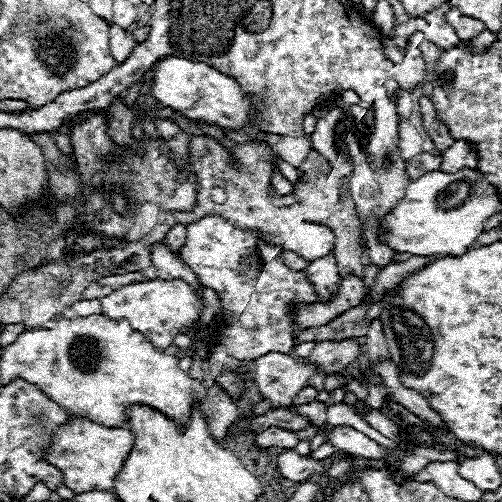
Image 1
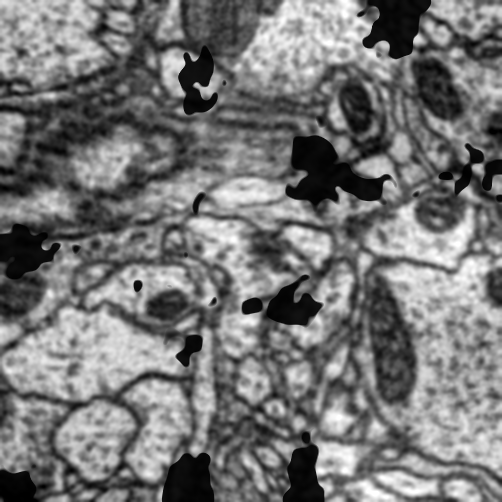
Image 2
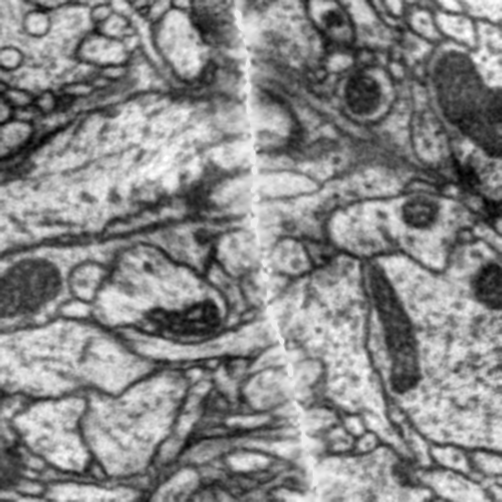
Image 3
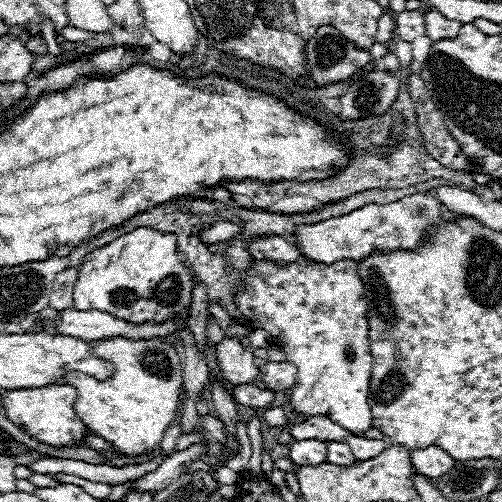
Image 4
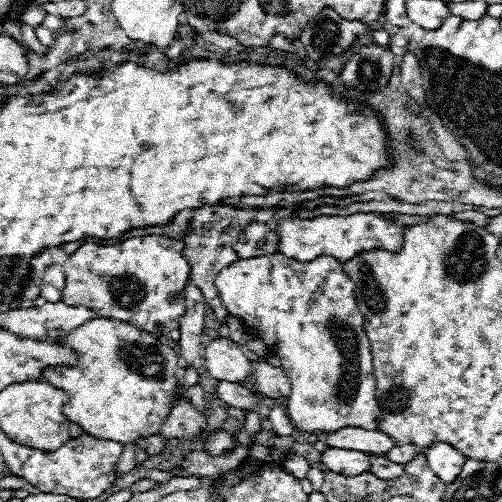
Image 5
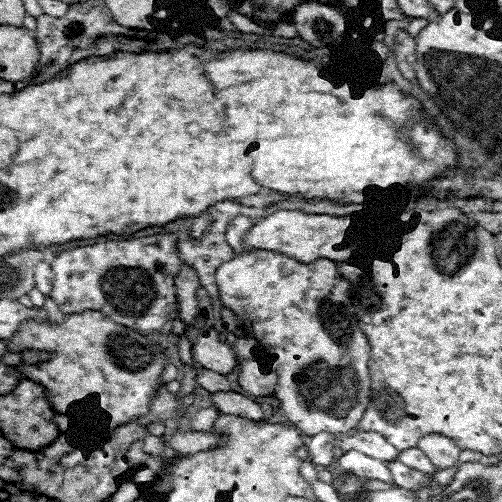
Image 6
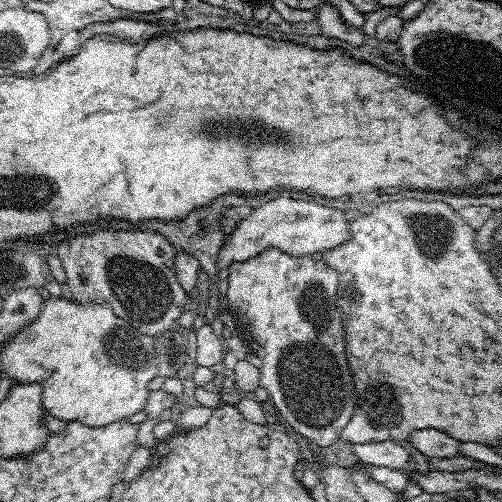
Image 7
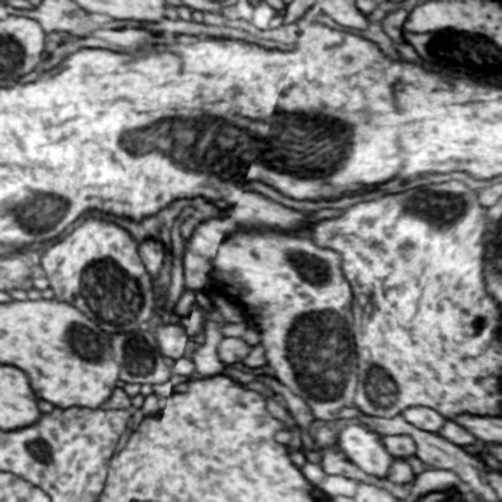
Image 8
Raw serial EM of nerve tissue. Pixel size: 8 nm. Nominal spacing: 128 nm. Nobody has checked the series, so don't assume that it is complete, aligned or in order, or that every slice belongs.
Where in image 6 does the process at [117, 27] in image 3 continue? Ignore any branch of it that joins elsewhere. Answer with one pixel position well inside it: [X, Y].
[50, 6]

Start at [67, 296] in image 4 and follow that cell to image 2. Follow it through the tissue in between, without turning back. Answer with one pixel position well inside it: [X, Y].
[88, 277]

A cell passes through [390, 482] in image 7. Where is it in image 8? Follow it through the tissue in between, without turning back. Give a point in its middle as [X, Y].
[401, 473]

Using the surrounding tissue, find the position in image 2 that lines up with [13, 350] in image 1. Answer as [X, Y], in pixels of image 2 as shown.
[27, 347]

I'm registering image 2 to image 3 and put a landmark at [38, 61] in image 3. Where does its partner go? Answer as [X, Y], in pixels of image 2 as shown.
[15, 30]

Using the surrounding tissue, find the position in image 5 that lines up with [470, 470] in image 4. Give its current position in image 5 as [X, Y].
[491, 476]

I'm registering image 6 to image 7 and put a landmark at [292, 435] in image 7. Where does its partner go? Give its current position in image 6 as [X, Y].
[299, 434]

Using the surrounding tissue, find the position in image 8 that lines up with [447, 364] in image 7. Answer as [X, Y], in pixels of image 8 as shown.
[436, 360]

